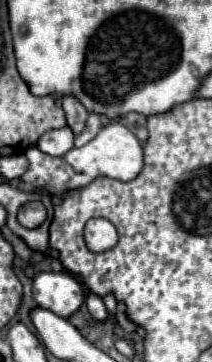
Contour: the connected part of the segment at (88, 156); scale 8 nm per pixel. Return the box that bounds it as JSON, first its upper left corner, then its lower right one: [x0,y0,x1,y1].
[22,121,142,197]

